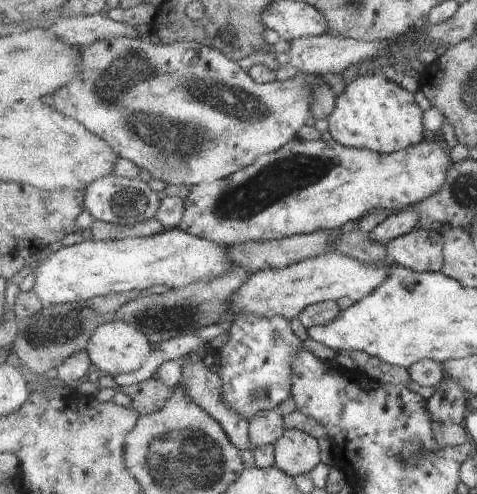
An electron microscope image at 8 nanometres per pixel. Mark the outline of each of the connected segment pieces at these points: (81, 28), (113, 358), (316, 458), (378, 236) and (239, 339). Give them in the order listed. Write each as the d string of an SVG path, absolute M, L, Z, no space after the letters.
M107 14L63 17L46 27L69 45L81 48L104 39L137 37L134 27L112 20Z
M110 321L99 325L91 336L87 353L90 354L92 364L98 368L102 374L110 375L119 380L128 380L128 375L145 366L149 360L151 352L150 341L141 330L126 324L123 321Z
M288 429L276 445L276 468L291 477L310 474L321 463L321 446L307 432Z
M408 208L403 211L391 213L382 224L379 224L370 233L370 238L386 246L387 242L407 235L419 227L419 216L416 210Z
M241 315L231 324L228 341L218 350L225 361L216 373L222 381L223 403L247 421L260 413L273 411L293 392L294 363L304 347L289 323L279 316Z

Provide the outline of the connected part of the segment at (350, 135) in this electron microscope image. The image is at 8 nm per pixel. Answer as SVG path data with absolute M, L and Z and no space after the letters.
M365 73L356 80L346 82L344 91L336 97L335 111L326 119L328 131L335 141L347 147L367 148L377 153L395 153L408 147L419 145L424 140L424 111L415 102L415 94L389 82L381 73Z

